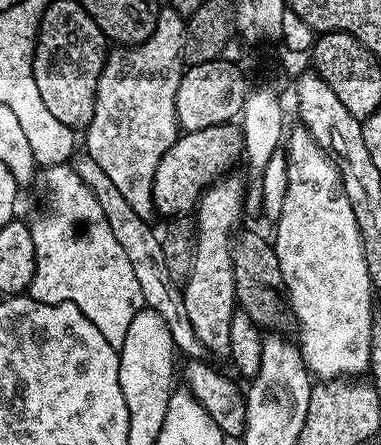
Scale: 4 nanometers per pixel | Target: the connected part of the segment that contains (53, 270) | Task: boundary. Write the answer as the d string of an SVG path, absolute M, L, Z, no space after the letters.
M61 163L47 167L44 175L54 196L46 211L29 220L32 243L36 245L36 269L29 298L34 298L38 305L69 305L82 311L104 333L104 341L120 349L132 317L144 306L136 273L132 273L128 256L112 234L100 201L82 184L73 166Z

